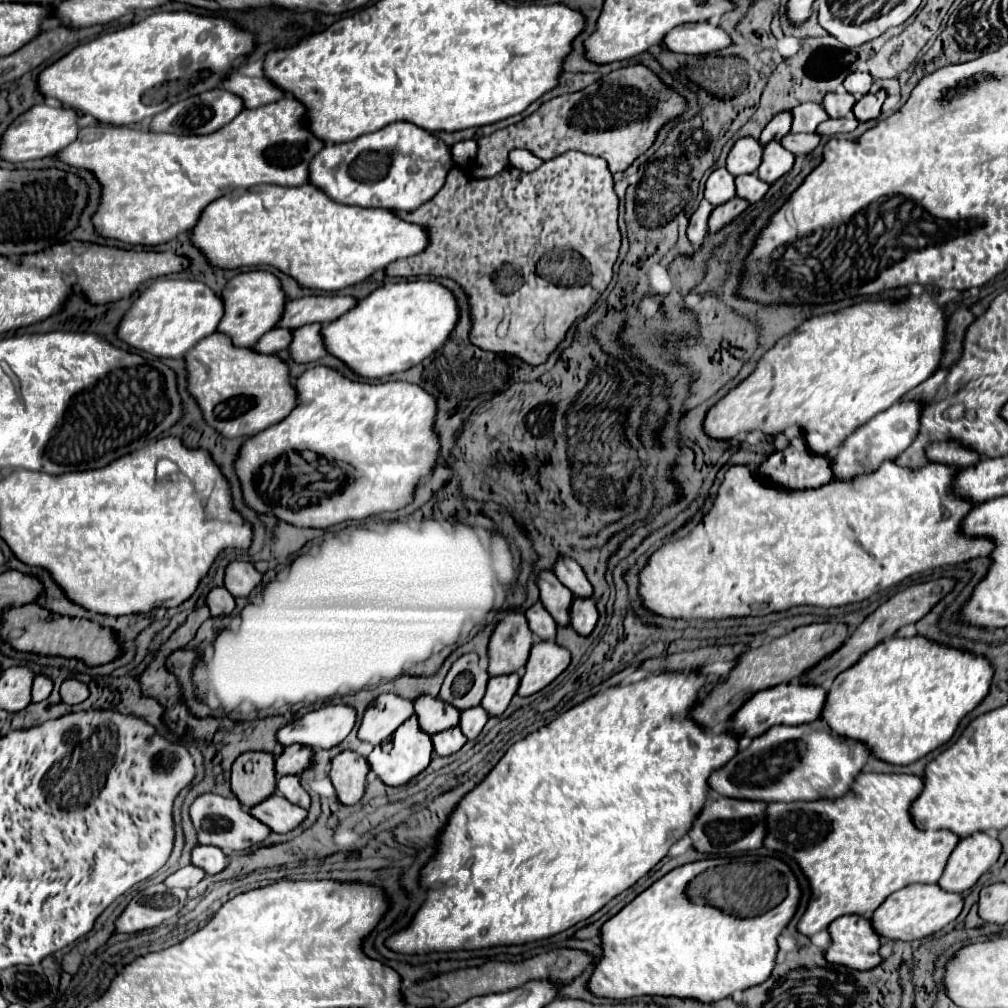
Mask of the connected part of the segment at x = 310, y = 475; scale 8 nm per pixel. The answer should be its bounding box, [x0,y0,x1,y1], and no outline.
[237,365,439,529]

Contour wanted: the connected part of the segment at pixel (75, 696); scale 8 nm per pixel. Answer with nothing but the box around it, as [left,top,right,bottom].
[61,679,89,705]

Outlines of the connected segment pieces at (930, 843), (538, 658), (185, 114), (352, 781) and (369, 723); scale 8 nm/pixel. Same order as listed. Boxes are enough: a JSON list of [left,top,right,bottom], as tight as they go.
[[765,773,961,949],[517,641,569,697],[149,89,245,135],[331,751,371,805],[359,693,415,745]]

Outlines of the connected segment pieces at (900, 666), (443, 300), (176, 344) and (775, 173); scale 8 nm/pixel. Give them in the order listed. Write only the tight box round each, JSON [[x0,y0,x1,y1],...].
[[821,635,995,765],[323,279,459,379],[119,279,225,357],[759,141,795,185]]

